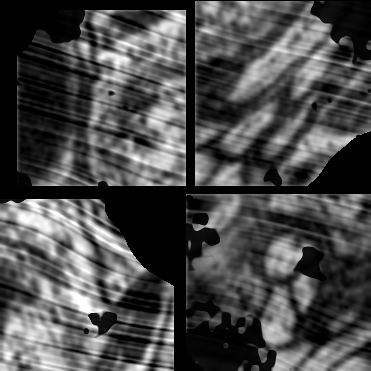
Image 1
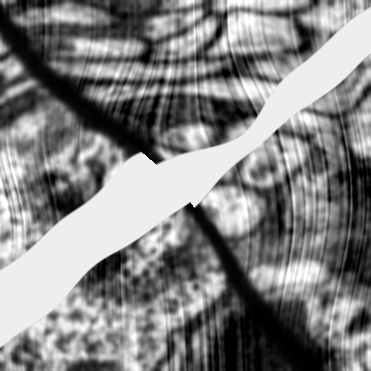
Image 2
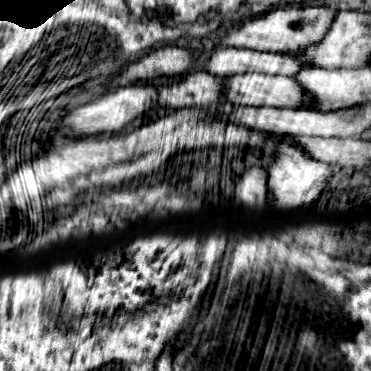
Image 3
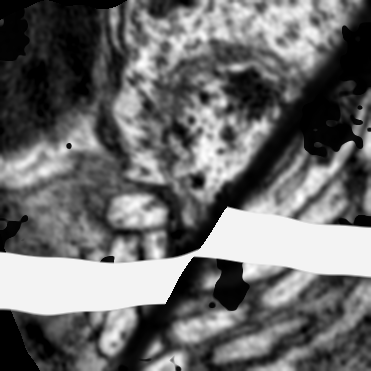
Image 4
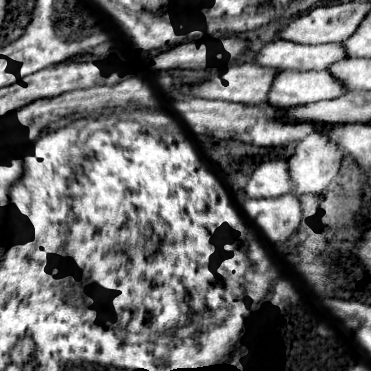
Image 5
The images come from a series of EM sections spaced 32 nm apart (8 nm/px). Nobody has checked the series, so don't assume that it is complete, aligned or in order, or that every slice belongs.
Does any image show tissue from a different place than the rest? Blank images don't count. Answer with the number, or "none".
none

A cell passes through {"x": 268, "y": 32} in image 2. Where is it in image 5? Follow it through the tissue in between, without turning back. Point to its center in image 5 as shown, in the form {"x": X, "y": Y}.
{"x": 358, "y": 74}

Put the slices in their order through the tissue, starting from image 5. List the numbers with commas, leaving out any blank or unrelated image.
5, 3, 1, 4, 2

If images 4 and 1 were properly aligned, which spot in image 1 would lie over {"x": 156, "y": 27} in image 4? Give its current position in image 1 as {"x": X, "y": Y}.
{"x": 131, "y": 40}

